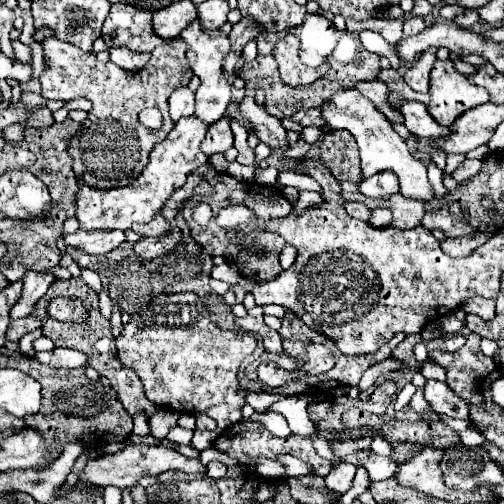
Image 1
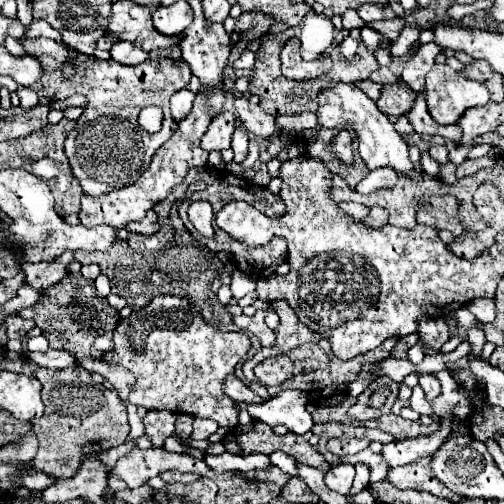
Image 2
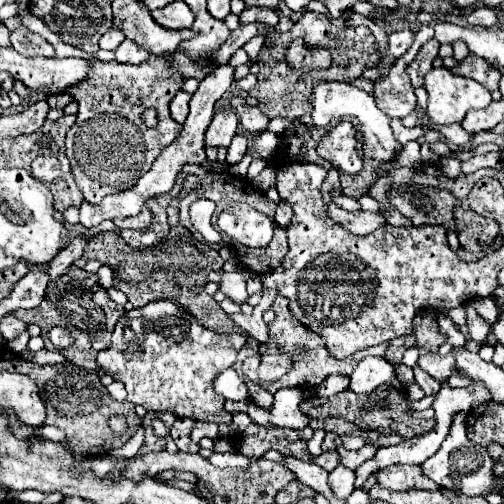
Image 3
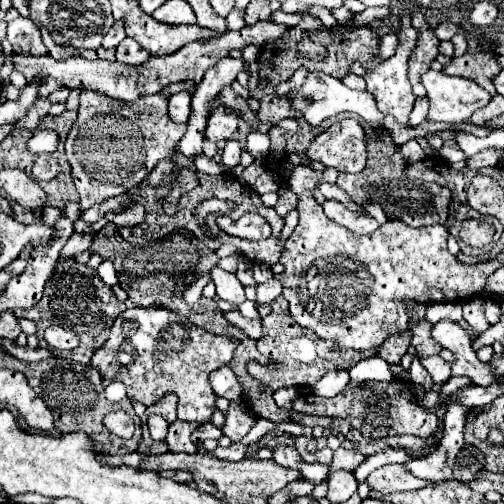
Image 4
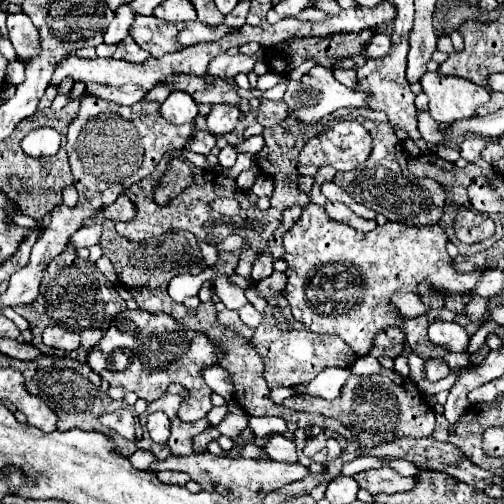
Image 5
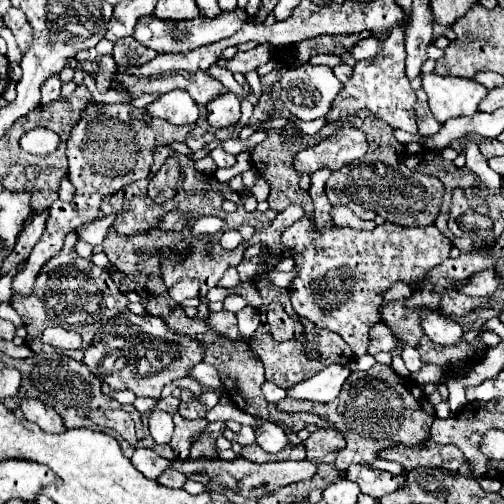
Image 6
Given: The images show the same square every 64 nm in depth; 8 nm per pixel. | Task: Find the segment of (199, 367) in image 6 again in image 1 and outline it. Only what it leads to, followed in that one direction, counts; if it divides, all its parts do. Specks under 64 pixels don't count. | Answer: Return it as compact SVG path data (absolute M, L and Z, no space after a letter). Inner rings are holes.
M240 390L240 394L244 396L244 400L246 400L246 404L250 404L254 410L266 410L274 400L280 400L282 396L274 396L274 394L270 394L270 392L250 392L250 390Z

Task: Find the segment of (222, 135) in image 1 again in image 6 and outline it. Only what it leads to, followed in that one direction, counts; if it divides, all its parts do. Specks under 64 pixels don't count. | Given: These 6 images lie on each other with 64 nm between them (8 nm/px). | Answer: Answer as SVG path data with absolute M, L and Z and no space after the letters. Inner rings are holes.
M226 92L224 96L216 96L216 100L206 104L208 108L208 122L214 128L234 126L240 118L240 96L234 92Z

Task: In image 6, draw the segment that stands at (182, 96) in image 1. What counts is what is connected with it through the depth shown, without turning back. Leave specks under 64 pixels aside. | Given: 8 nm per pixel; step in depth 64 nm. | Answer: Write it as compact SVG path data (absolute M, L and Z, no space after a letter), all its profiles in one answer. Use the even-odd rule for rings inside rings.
M172 90L146 106L150 116L162 118L170 124L194 124L198 120L198 106L184 90Z

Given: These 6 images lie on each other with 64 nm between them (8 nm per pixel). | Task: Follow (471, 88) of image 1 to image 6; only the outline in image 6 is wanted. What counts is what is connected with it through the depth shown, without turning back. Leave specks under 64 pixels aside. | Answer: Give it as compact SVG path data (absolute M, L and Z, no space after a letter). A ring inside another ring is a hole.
M424 74L422 88L428 94L430 112L440 124L458 116L474 116L478 112L478 104L488 94L482 84L470 78L438 74Z

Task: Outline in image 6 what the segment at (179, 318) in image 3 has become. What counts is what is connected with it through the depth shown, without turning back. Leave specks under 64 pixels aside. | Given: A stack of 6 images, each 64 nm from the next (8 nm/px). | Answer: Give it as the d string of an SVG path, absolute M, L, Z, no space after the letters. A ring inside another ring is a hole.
M124 312L112 320L108 320L108 324L102 328L100 334L96 334L96 338L92 340L92 344L86 348L84 352L84 364L88 366L88 370L92 374L96 374L96 378L102 384L108 384L110 390L132 390L136 396L148 396L148 398L160 398L160 390L170 384L176 378L188 376L188 370L202 362L204 356L204 348L192 340L190 336L180 336L176 334L172 328L166 326L166 322L158 316L136 316L132 312ZM196 395L196 398L180 403L178 413L183 418L188 418L188 420L196 420L196 418L204 418L206 416L206 408L200 404L198 395Z

